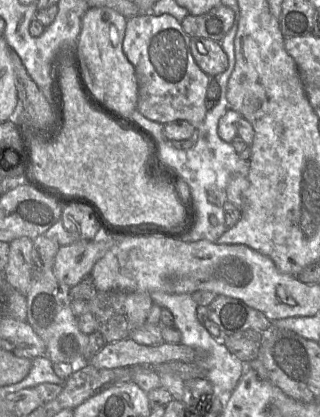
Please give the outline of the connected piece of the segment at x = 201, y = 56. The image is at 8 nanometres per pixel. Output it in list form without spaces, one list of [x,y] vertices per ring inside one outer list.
[[[191,37],[190,48],[200,69],[210,77],[218,76],[228,67],[228,57],[219,42]]]

